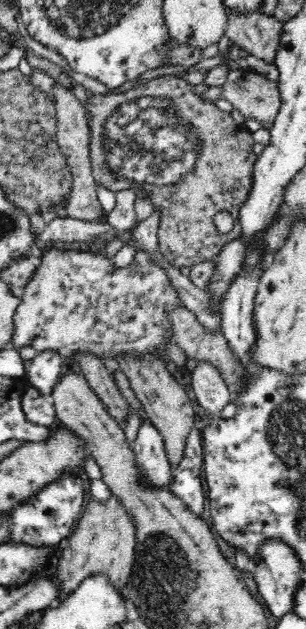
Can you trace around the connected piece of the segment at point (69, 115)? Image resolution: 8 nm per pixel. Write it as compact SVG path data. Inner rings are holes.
M58 82L54 85L54 105L56 106L56 142L72 174L72 189L67 204L67 216L87 222L101 220L102 206L95 192L96 182L92 175L90 158L90 124L85 116L85 108L73 96L71 88L63 87Z

